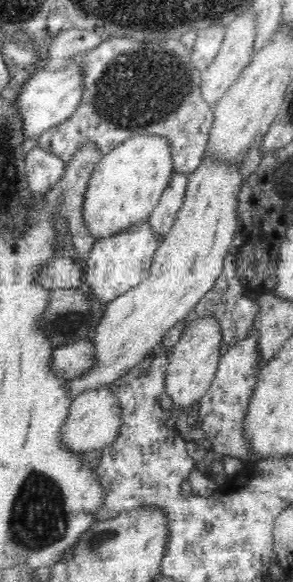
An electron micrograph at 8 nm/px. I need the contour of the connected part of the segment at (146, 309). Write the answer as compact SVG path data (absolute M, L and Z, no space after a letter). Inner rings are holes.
M205 150L198 167L187 176L183 204L178 210L170 231L164 235L161 247L154 257L150 276L142 284L136 285L108 303L106 313L93 340L97 345L96 350L98 350L98 358L100 358L98 369L92 371L90 375L71 381L74 397L92 385L104 385L104 383L108 385L124 377L126 373L130 373L130 369L136 367L138 363L142 363L146 357L151 355L153 348L162 343L164 335L171 327L194 315L200 300L214 288L217 280L222 276L228 249L230 249L232 241L236 239L240 195L242 195L242 189L244 189L244 183L247 180L242 172L242 162L230 160L230 158L224 158L210 150Z

